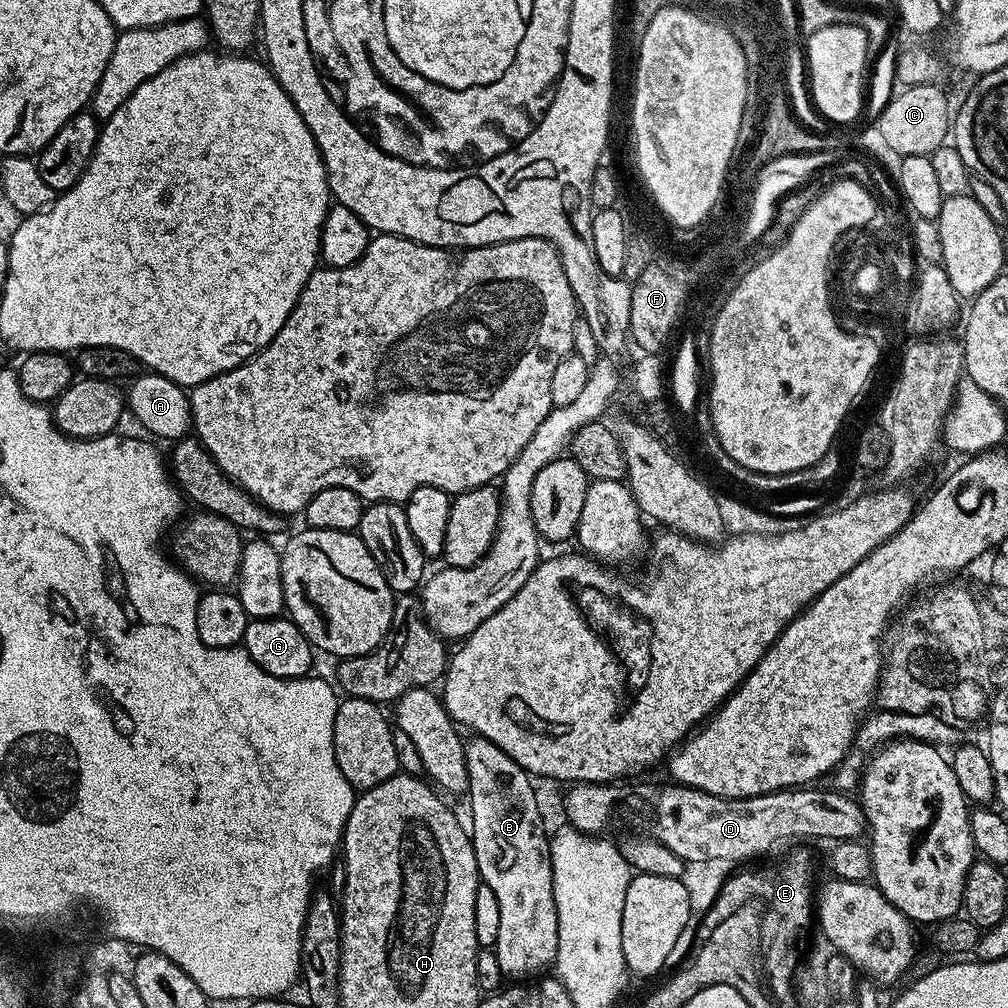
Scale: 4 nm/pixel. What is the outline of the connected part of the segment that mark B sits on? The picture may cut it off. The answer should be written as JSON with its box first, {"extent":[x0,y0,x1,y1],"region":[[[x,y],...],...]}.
{"extent":[465,737,558,982],"region":[[[471,737],[465,743],[465,760],[468,778],[468,798],[470,798],[470,812],[472,814],[472,828],[470,824],[470,835],[472,845],[475,848],[475,860],[478,862],[481,883],[490,886],[490,890],[494,892],[494,896],[498,899],[499,913],[501,915],[501,925],[498,930],[498,942],[495,946],[496,961],[499,964],[500,972],[503,977],[514,978],[516,982],[522,982],[537,977],[547,965],[548,967],[555,961],[558,944],[558,924],[557,924],[557,908],[553,898],[553,870],[551,860],[551,843],[542,834],[542,814],[540,812],[540,804],[534,790],[531,775],[524,768],[518,766],[512,758],[510,758],[497,744],[490,742],[484,737]]]}

